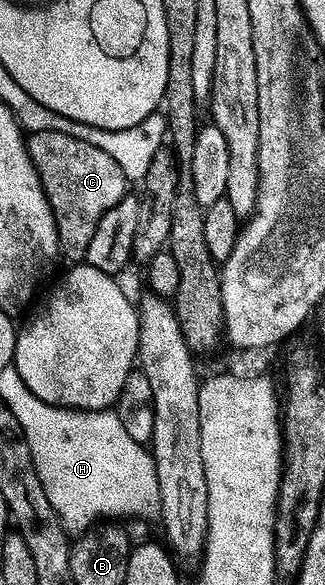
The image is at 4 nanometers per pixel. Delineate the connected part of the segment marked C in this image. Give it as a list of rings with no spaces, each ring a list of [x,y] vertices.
[[[48,129],[30,134],[27,151],[43,180],[43,190],[46,191],[51,210],[55,213],[62,256],[66,260],[68,257],[71,263],[82,262],[106,213],[113,211],[129,196],[129,182],[125,171],[121,171],[118,163],[109,159],[105,151],[81,139],[73,139],[73,135]]]

